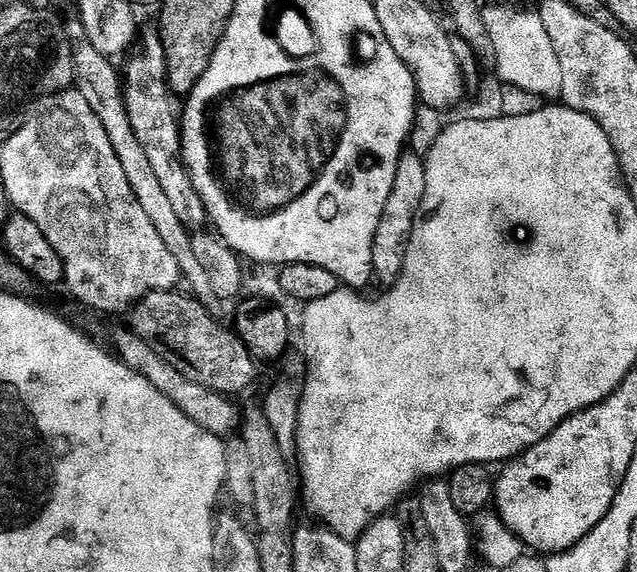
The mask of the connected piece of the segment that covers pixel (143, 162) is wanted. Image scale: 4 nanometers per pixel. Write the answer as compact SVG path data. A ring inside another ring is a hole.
M90 46L75 48L75 75L78 87L83 95L97 106L98 114L109 134L109 142L113 144L113 150L121 162L121 170L125 170L125 178L129 180L129 186L133 190L141 210L145 210L149 222L155 227L157 234L161 236L161 242L165 242L165 250L169 250L169 254L173 254L182 275L191 278L195 275L196 267L196 259L191 253L192 237L187 237L187 232L183 229L182 224L184 221L174 213L169 198L165 196L165 192L161 188L161 182L154 176L149 158L146 156L146 150L139 144L135 132L130 126L124 104L124 85L121 83L120 73L115 73L115 68L111 64L114 63L95 48Z

